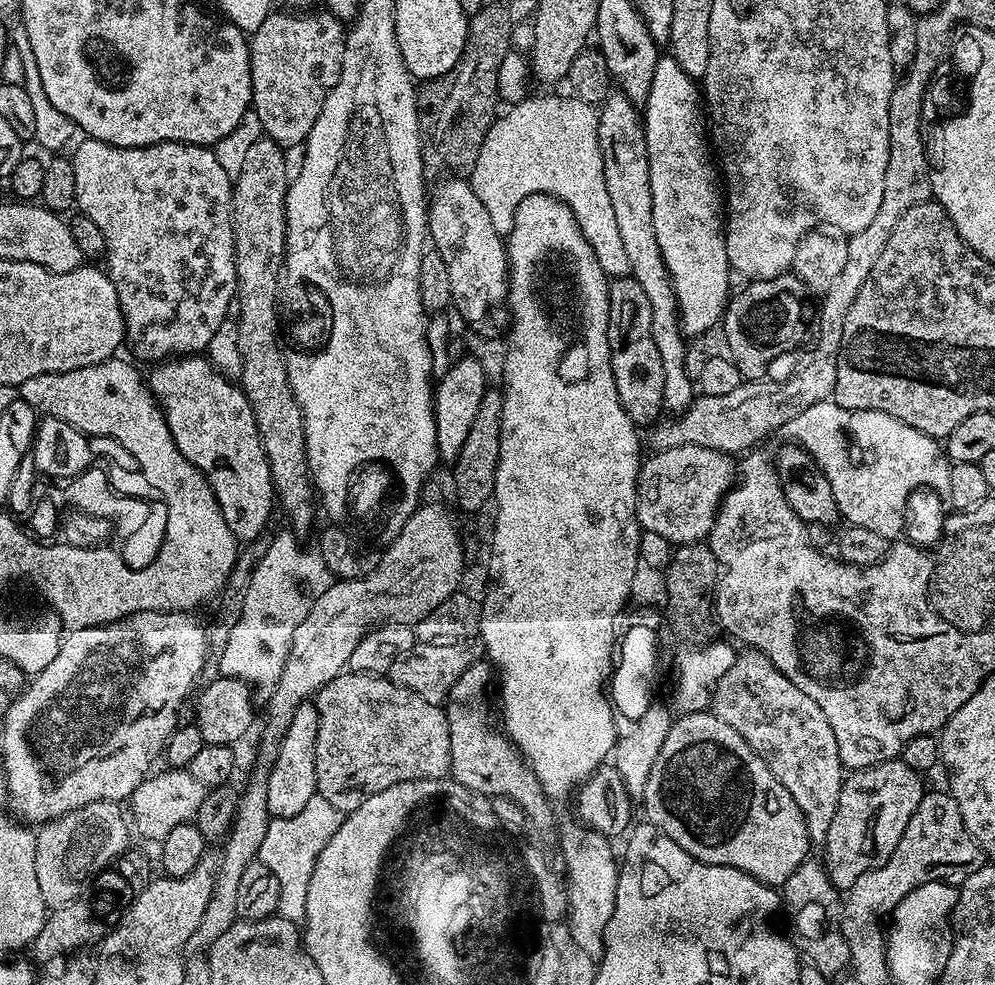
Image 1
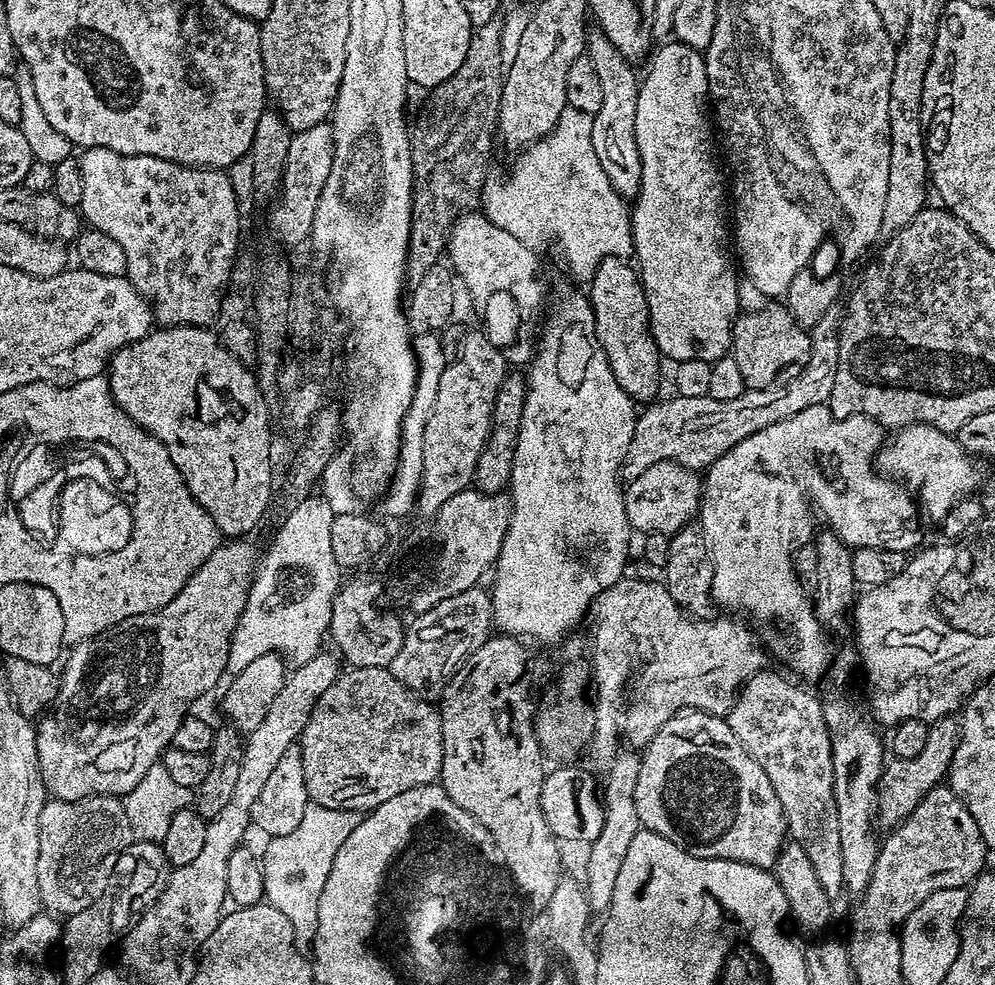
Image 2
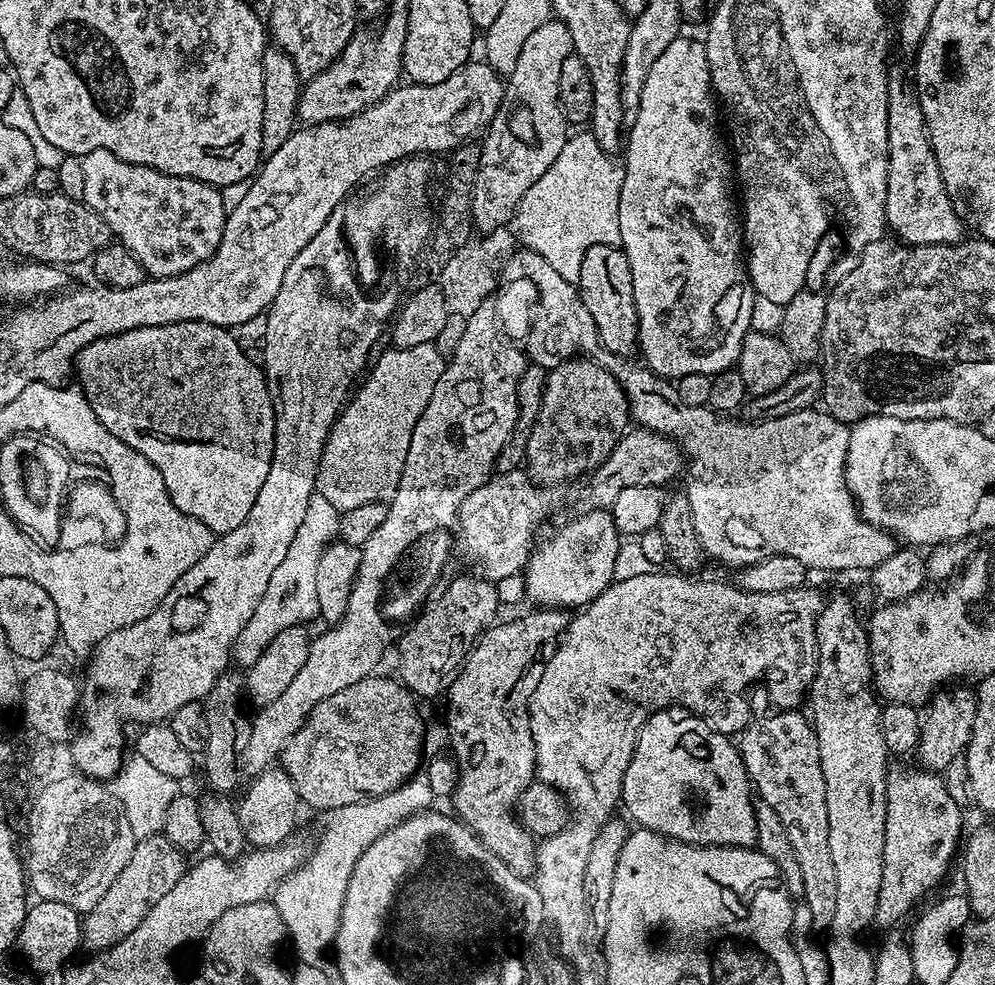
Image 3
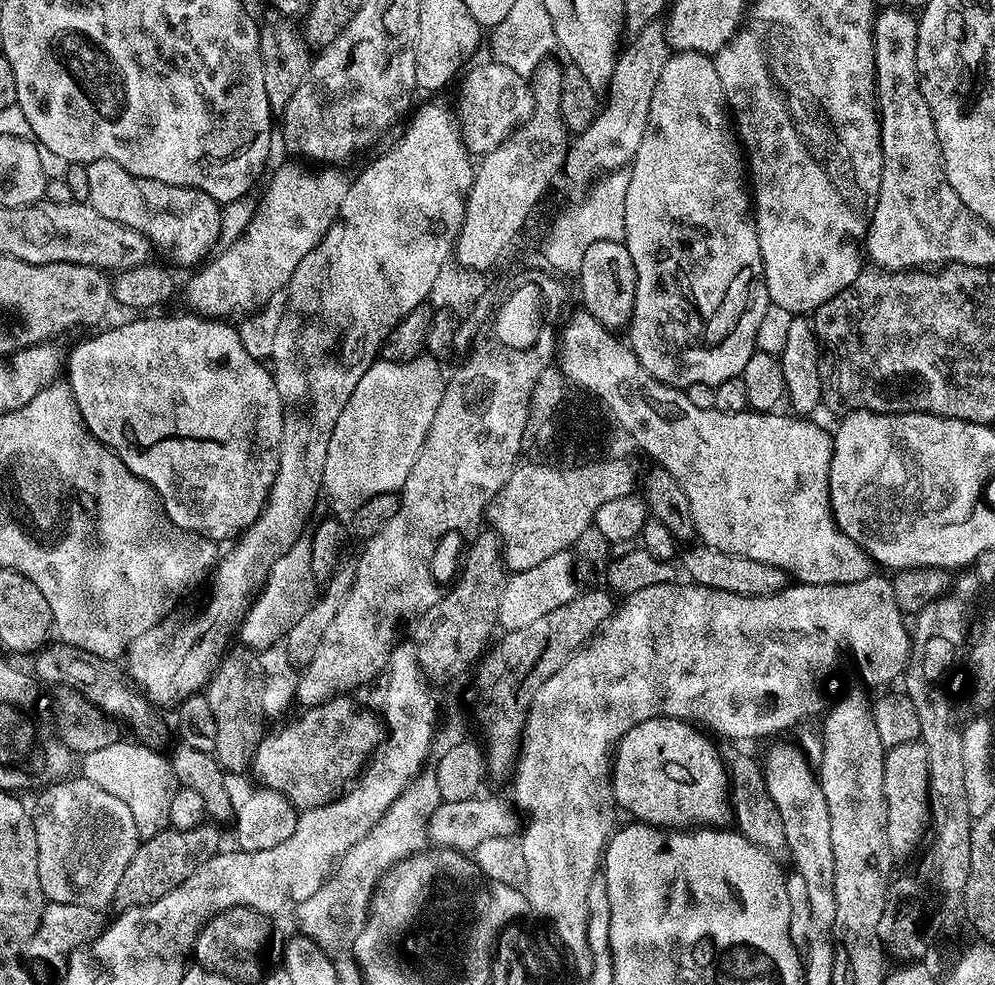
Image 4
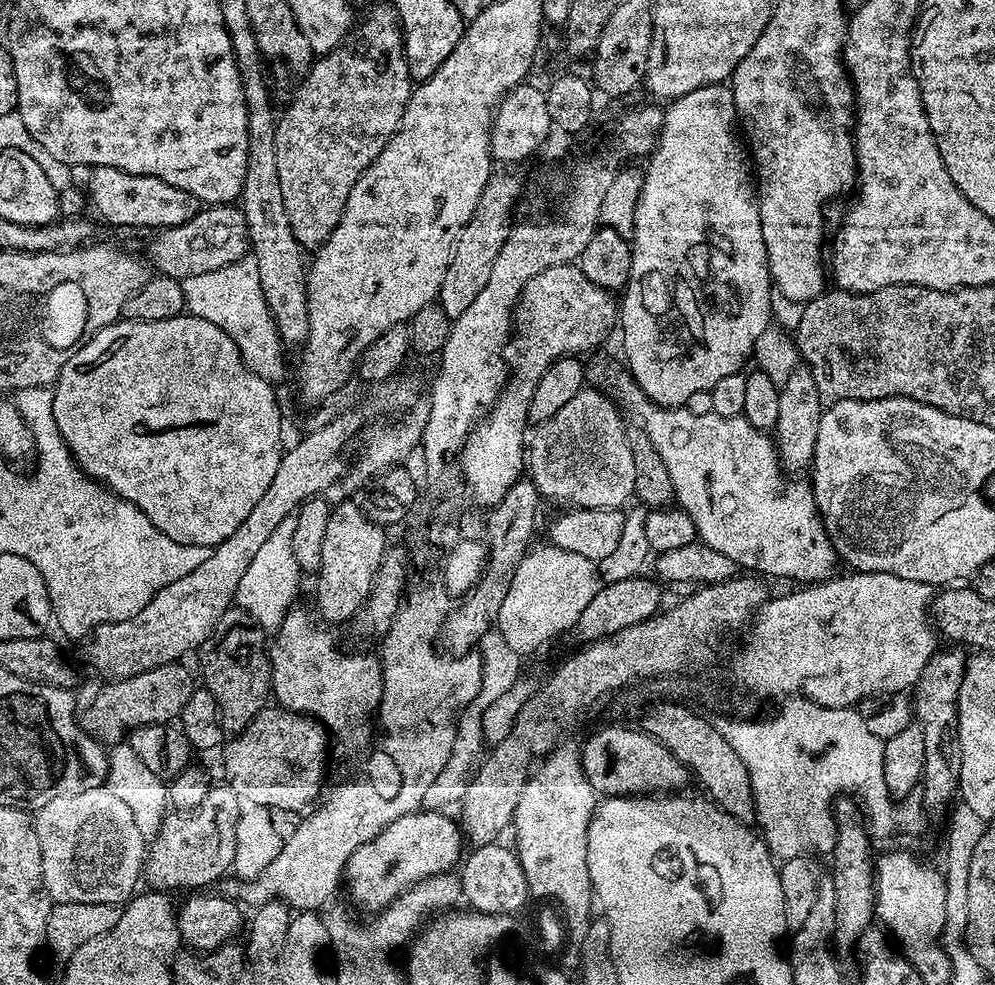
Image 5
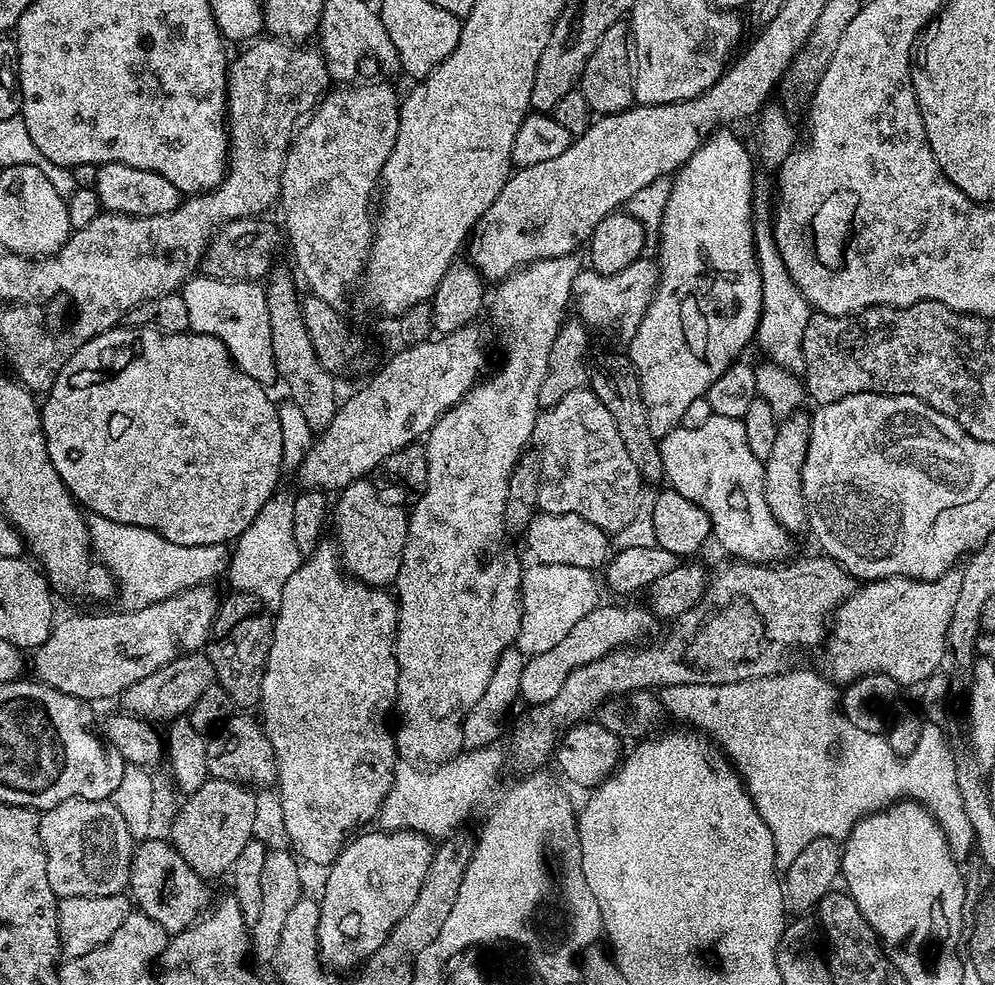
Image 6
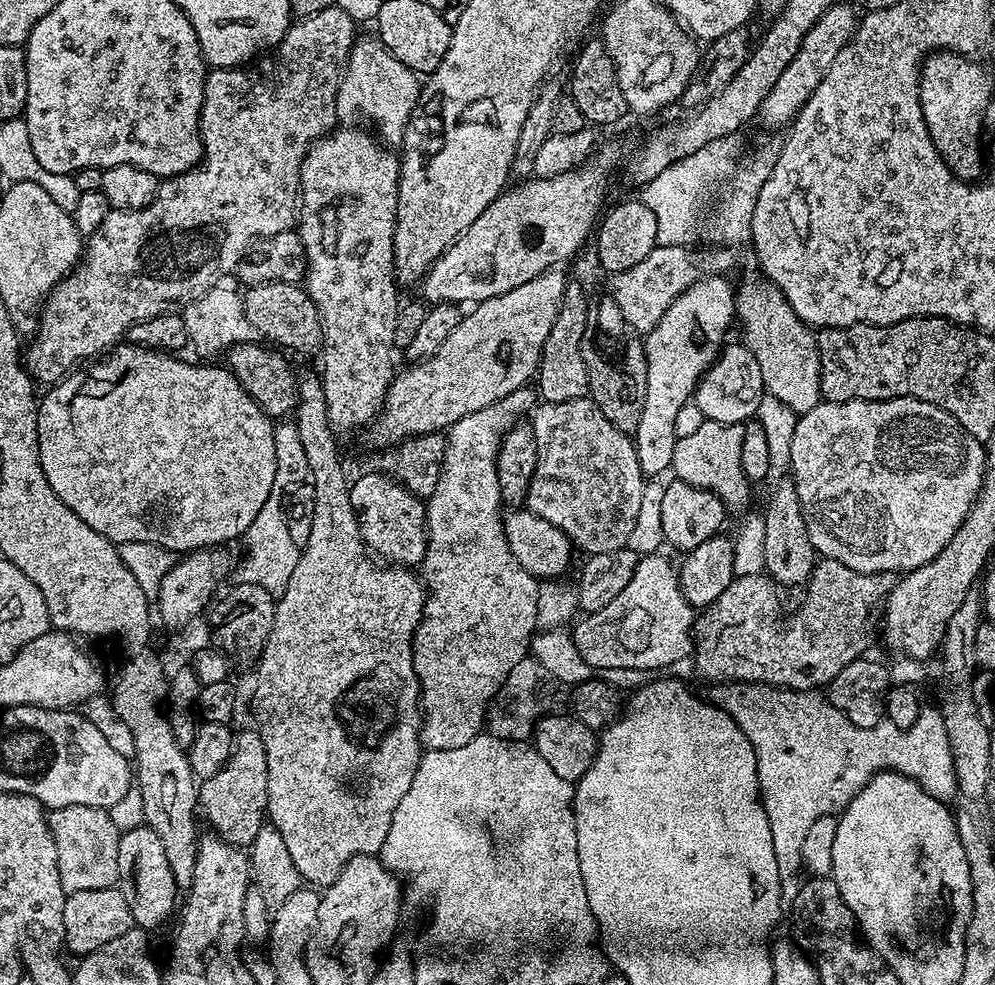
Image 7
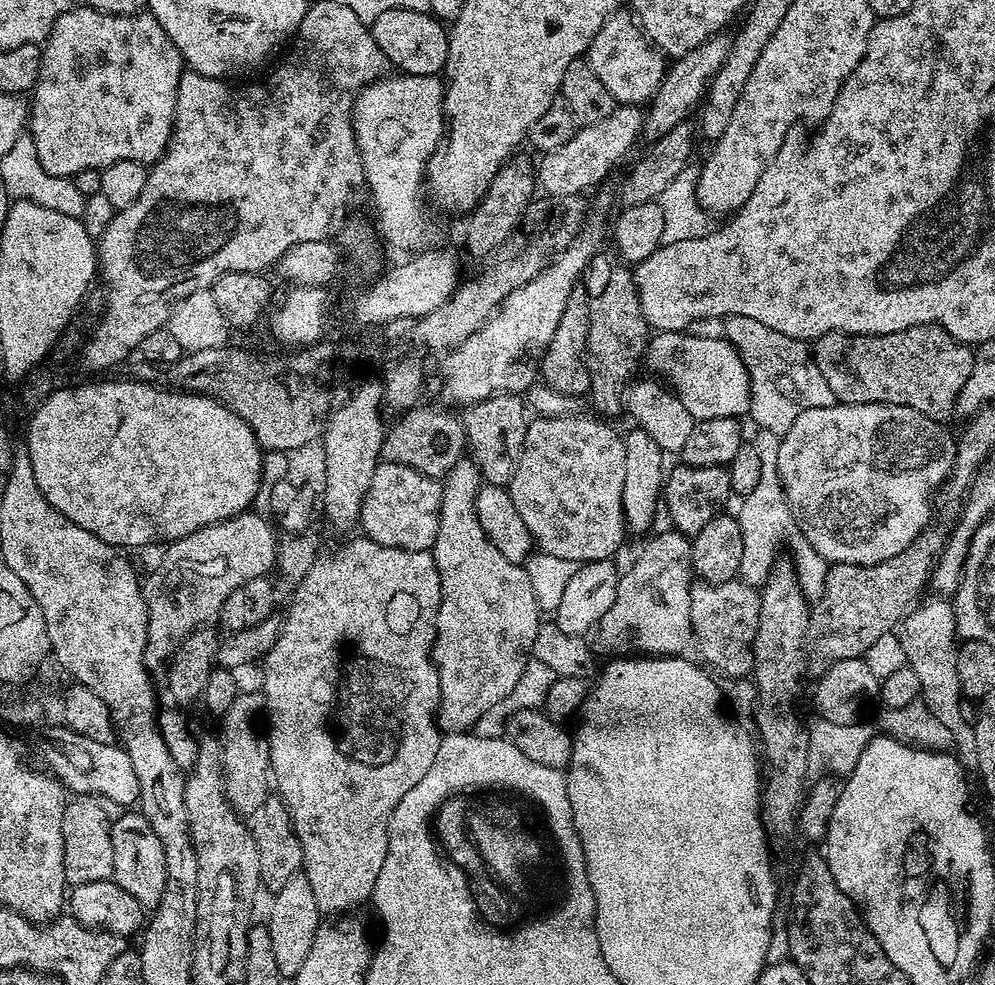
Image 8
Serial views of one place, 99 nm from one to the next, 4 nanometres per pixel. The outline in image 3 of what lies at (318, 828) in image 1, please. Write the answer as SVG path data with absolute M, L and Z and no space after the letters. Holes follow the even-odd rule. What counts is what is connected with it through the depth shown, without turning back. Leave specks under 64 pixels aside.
M417 774L406 784L401 784L390 794L379 796L373 800L363 800L357 804L347 804L341 808L330 808L323 813L324 833L320 836L320 841L316 844L316 849L311 849L310 855L304 863L291 872L276 888L274 893L274 903L278 914L282 914L284 931L287 939L292 940L292 948L296 951L296 960L308 966L318 966L324 968L324 951L333 947L336 931L340 925L340 911L346 898L346 886L358 858L364 851L374 843L379 836L386 834L394 826L398 826L408 816L413 816L415 812L423 812L433 807L434 795L431 792L430 782L424 774Z

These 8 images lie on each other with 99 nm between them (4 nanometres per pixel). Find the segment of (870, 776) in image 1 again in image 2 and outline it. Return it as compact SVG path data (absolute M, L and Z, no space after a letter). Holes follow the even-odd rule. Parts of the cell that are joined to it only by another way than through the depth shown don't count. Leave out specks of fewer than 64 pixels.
M944 717L929 725L925 747L917 757L893 757L885 763L877 788L877 819L881 825L886 825L886 828L895 827L913 812L926 793L947 777L958 740L959 723L953 717Z

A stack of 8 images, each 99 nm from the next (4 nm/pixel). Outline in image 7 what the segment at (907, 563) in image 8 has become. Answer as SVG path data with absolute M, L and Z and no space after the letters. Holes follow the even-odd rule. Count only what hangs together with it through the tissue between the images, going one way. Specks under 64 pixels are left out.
M821 559L816 567L812 569L812 578L806 585L808 593L804 596L804 601L800 604L796 616L792 616L788 620L788 628L780 625L780 600L776 597L778 593L777 585L771 576L767 574L750 574L749 576L737 576L730 582L730 586L726 586L726 590L722 590L722 594L718 594L718 598L710 607L703 609L698 616L698 635L694 640L694 661L696 660L696 668L708 680L716 680L717 685L723 686L729 682L734 684L770 684L774 688L792 688L796 692L810 692L813 690L823 689L832 683L832 679L838 674L842 674L842 670L846 670L846 666L850 666L850 662L861 659L865 655L864 652L872 644L872 619L877 619L878 613L881 611L882 605L887 600L890 590L895 586L897 577L891 572L859 572L858 570L850 570L850 566L846 566L842 562L834 562L833 560Z

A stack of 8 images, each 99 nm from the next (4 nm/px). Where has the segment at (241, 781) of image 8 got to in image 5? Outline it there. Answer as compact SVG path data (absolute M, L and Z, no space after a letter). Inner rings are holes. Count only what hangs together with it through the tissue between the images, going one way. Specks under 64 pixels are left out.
M227 786L209 787L202 806L193 812L176 812L165 816L158 834L150 842L144 861L143 879L148 880L147 887L152 890L169 890L168 888L188 888L184 890L204 890L215 880L232 872L234 862L234 837L238 831L238 818L242 811L242 801Z

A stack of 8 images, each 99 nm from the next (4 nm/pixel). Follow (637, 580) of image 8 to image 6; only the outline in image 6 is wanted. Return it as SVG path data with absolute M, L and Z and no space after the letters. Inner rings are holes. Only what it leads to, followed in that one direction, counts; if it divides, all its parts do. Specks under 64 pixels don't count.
M616 602L620 604L608 604L605 606L597 606L590 610L590 614L586 614L584 618L579 619L577 623L570 629L570 634L563 638L553 649L546 650L545 653L529 655L525 659L522 666L522 682L520 683L521 701L525 700L525 705L535 706L550 702L550 698L558 698L558 690L562 690L562 686L566 683L566 678L576 668L586 666L590 662L598 662L598 658L602 658L608 652L616 652L619 648L639 645L647 636L655 637L656 624L658 625L657 617L653 616L647 607L627 608L627 603Z

